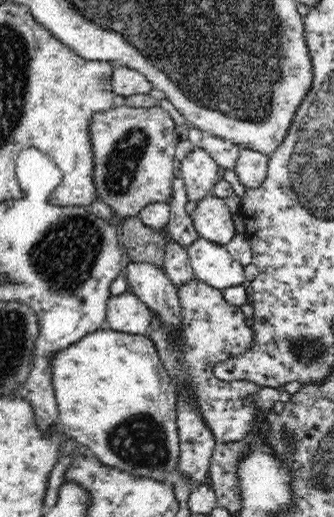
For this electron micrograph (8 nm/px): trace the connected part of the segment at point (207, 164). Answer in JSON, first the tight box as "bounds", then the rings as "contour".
{"bounds":[178,147,221,202],"contour":[[[194,147],[178,164],[189,201],[197,202],[210,195],[209,191],[221,177],[219,164],[202,147]]]}

